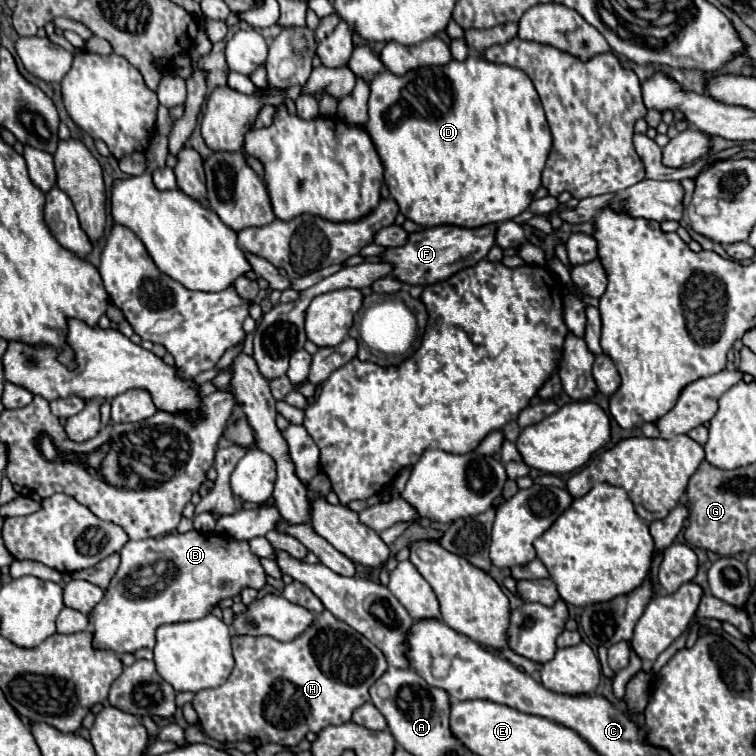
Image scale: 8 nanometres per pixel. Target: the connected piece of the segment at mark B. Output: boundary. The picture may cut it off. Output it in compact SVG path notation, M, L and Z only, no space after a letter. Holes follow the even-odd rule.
M190 530L186 534L176 532L162 538L146 538L138 542L130 540L120 550L120 556L122 564L110 582L106 596L90 614L90 622L94 626L94 646L114 650L116 654L154 648L154 634L158 626L200 620L208 616L222 600L240 596L246 588L262 590L266 586L266 572L260 558L250 550L248 542L226 538L216 532L202 534ZM142 556L154 556L154 560L142 560ZM160 558L172 562L178 568L178 576L170 580L164 590L134 590L134 584L130 584L132 574L136 574L140 568L152 566Z

